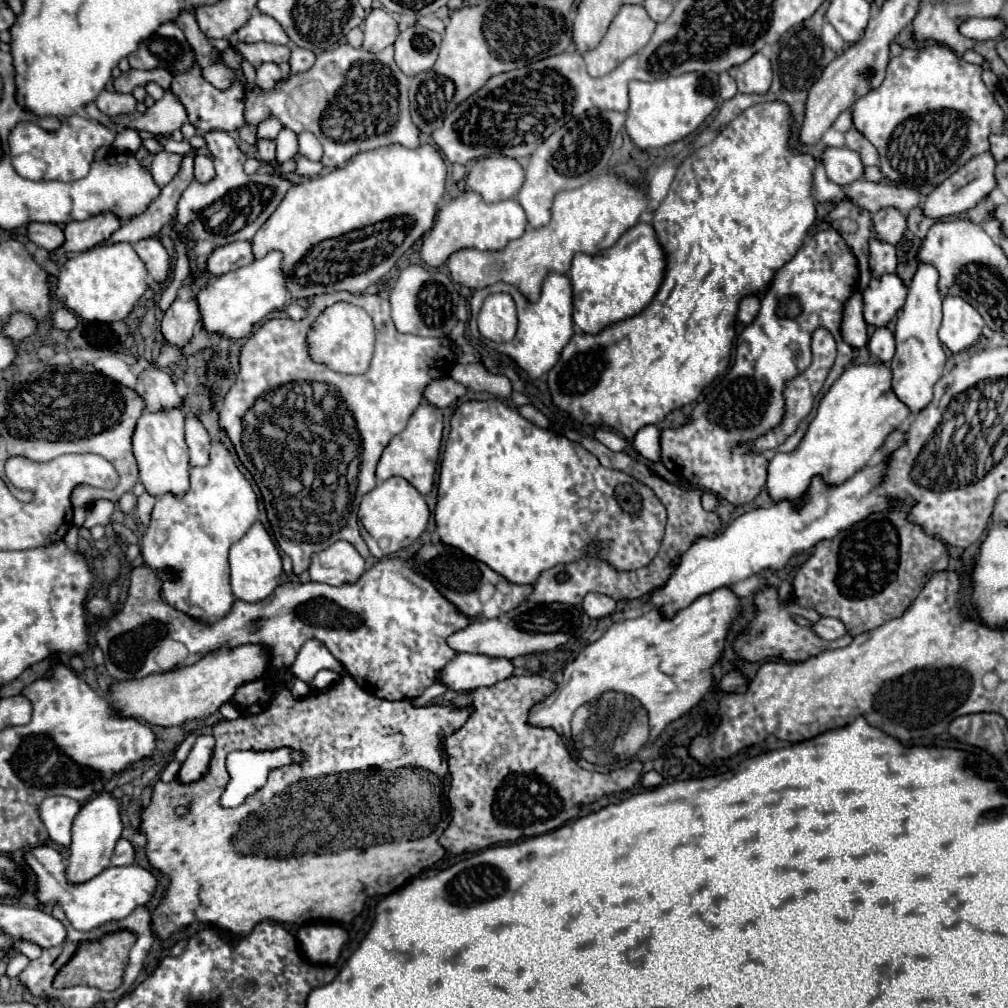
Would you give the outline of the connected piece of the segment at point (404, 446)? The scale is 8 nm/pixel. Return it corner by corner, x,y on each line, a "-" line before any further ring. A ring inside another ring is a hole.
422,403
410,417
406,429
398,433
384,449
378,467
376,467
376,479
386,481
394,475
404,477
408,483
412,483
422,495
428,495
434,485
436,465
438,465
438,453
440,453
440,441
442,441
442,413
438,407
430,403

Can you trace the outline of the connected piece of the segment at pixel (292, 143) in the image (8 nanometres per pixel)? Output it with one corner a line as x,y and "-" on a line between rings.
282,129
276,137
276,161
284,163
288,159
292,159
298,151
298,141
296,141
296,133
292,133
290,129

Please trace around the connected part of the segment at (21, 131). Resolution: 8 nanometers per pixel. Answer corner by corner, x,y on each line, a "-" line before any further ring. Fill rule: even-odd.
80,115
66,117
56,133
46,133
36,123
22,121
18,123
10,137
10,155
14,171
32,181
76,181
88,175
90,163
94,159
94,151
102,145
112,145
114,131
104,127
98,121
90,121

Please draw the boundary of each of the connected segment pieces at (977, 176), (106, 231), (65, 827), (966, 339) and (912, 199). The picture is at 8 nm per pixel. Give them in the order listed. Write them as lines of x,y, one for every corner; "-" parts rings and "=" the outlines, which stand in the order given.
982,153
972,157
972,161
968,161
968,165
964,165
964,169
958,169
952,177
948,177
944,183
940,183
924,201
922,213
930,219
942,219
948,215
958,215
962,211
972,209
980,199
984,199
994,187
996,187
996,177
994,177
994,169
996,169
996,161
992,157
992,153
=
110,211
92,215
84,221
70,221
64,227
66,241
60,249
56,249
56,253
52,253
52,259
62,261
62,259
66,259
68,253
80,253
80,251
86,251
86,249
102,243
116,229
120,229
122,223
124,223
124,219
120,219
118,215
114,215
=
64,795
46,797
38,805
38,815
46,825
50,839
64,847
70,845
70,827
78,811
80,811
80,803
=
944,297
944,321
940,327
940,341
958,353
974,345
982,335
984,319
962,297
=
866,179
854,181
844,187
846,197
852,197
856,205
876,213
876,209
884,209
884,205
896,205
900,211
910,211
920,203
920,191
913,185
896,185
896,183
870,183

